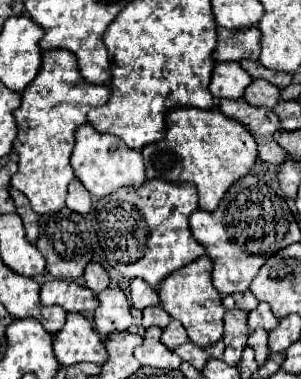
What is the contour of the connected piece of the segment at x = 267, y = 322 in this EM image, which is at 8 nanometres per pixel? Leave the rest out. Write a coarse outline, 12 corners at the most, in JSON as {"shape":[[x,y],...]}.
{"shape":[[261,302],[249,312],[249,330],[273,330],[277,318]]}

